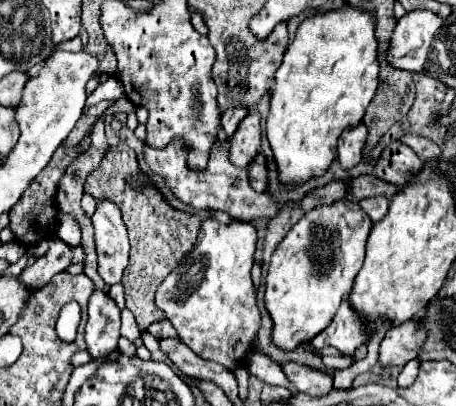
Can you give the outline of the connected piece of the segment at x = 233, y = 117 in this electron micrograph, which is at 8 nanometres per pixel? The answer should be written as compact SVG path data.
M236 106L236 108L222 112L222 126L228 136L232 136L232 132L236 132L236 124L240 124L240 120L246 116L246 112L248 110L244 106Z

